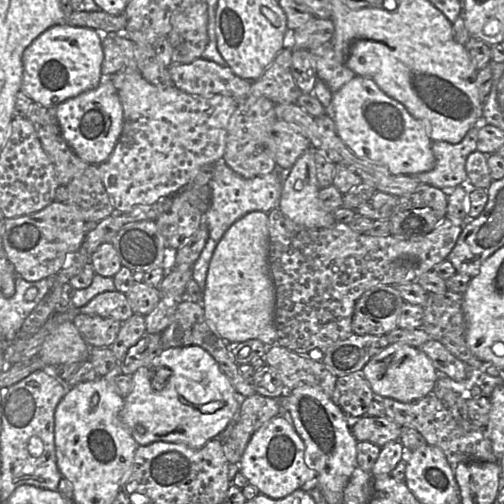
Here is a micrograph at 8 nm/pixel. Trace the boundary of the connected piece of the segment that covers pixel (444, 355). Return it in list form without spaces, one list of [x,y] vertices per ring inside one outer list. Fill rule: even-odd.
[[[428,340],[418,347],[432,361],[435,370],[456,382],[467,379],[467,365],[452,355],[440,342]]]

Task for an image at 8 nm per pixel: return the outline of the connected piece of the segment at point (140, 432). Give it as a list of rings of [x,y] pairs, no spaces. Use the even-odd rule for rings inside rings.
[[[195,345],[162,350],[148,365],[138,368],[131,376],[133,387],[129,395],[124,398],[120,418],[129,428],[138,446],[163,441],[199,449],[208,441],[217,438],[233,419],[235,421],[242,402],[241,397],[214,358],[207,351]],[[160,369],[168,369],[170,375],[161,389],[155,389],[152,381],[156,372]]]

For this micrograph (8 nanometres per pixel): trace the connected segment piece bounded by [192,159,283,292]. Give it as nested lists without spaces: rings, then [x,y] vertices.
[[[223,159],[215,162],[214,168],[214,176],[208,183],[212,191],[212,202],[204,214],[204,223],[208,228],[209,236],[192,267],[192,278],[197,282],[202,292],[205,288],[207,272],[214,250],[225,232],[234,222],[250,212],[268,213],[274,208],[278,208],[283,187],[281,177],[276,172],[247,179],[234,172]]]

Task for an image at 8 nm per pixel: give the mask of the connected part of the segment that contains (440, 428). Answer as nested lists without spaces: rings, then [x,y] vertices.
[[[432,392],[412,402],[403,403],[397,400],[375,395],[382,403],[385,416],[399,426],[416,429],[425,439],[426,443],[442,450],[446,459],[452,466],[460,462],[497,462],[493,453],[492,444],[485,429],[464,430],[454,419],[444,403]]]

